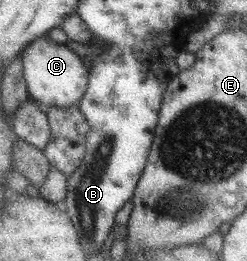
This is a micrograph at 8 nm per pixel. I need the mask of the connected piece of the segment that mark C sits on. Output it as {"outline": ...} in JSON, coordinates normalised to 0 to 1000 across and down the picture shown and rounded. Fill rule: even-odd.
{"outline":[[[190,134],[146,146],[97,188],[97,295],[117,368],[202,410],[291,410],[348,360],[360,264],[340,234],[259,165],[202,157]]]}

